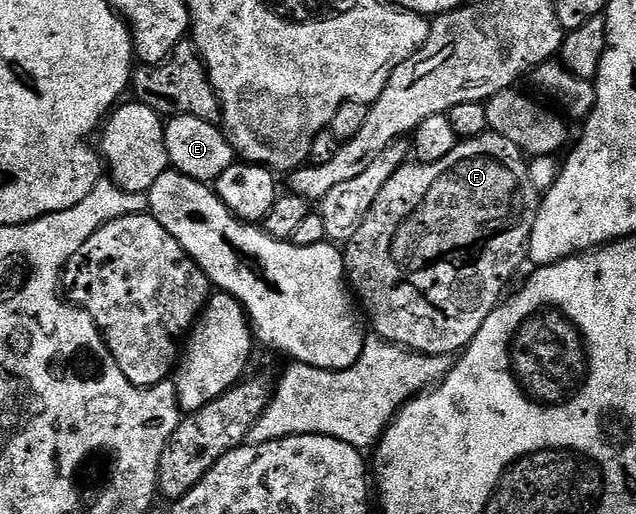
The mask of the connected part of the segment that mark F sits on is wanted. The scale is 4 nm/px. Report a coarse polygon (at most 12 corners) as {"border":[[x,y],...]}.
{"border":[[487,132],[403,166],[344,246],[377,337],[454,356],[540,190]]}

